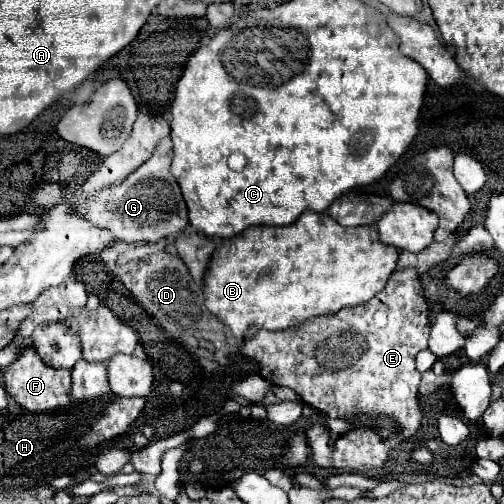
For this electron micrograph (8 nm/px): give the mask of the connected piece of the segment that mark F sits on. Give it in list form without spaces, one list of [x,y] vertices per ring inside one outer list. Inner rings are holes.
[[[24,348],[14,360],[14,364],[2,370],[6,392],[28,412],[52,412],[58,408],[68,408],[72,400],[68,398],[70,390],[70,370],[68,368],[50,368],[40,360],[34,348]]]

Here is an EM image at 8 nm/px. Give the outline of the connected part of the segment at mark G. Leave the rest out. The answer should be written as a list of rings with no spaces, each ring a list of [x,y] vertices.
[[[164,138],[154,150],[152,158],[146,160],[138,170],[134,170],[122,184],[114,188],[102,188],[94,192],[88,200],[80,200],[76,206],[76,216],[106,228],[120,242],[156,242],[170,234],[176,234],[188,224],[188,210],[180,188],[170,174],[172,162],[172,142]]]

